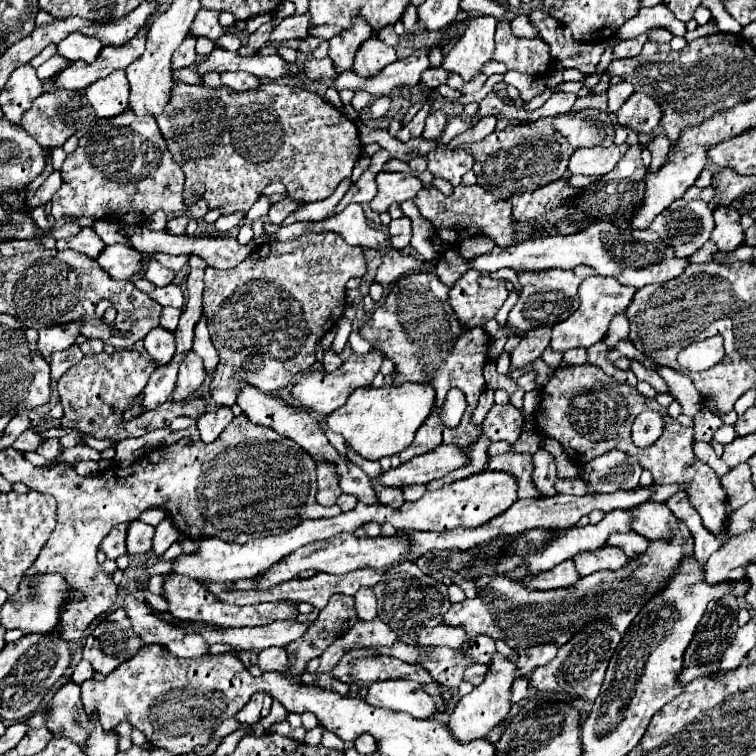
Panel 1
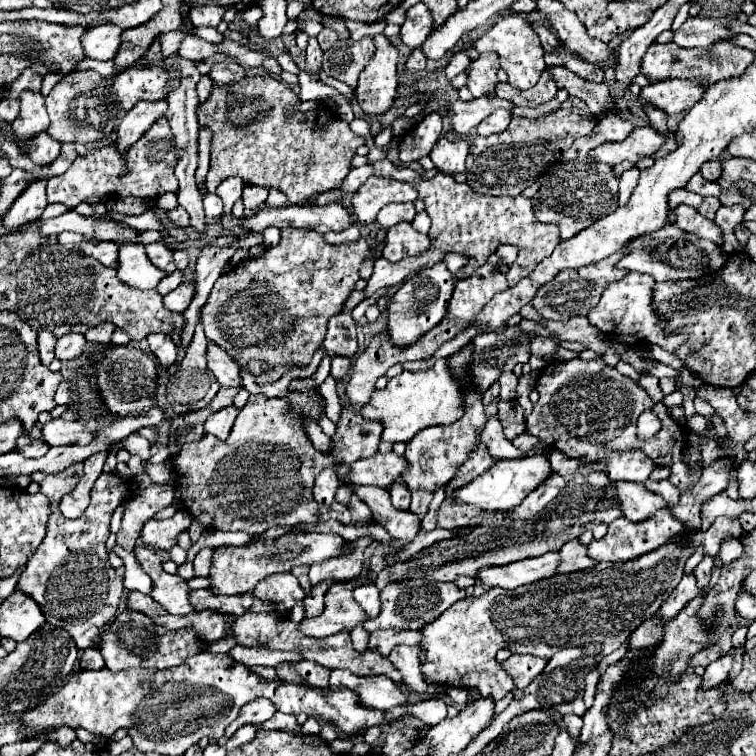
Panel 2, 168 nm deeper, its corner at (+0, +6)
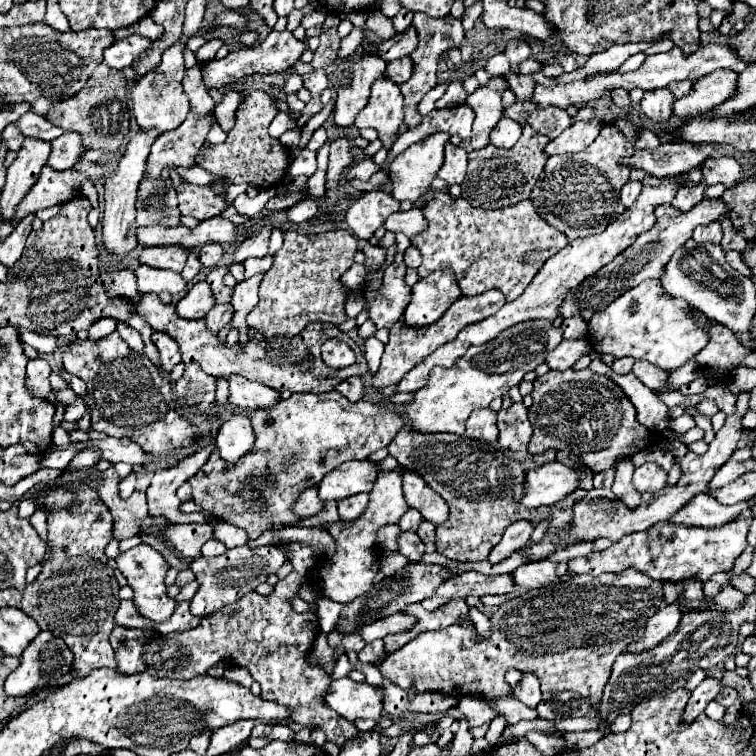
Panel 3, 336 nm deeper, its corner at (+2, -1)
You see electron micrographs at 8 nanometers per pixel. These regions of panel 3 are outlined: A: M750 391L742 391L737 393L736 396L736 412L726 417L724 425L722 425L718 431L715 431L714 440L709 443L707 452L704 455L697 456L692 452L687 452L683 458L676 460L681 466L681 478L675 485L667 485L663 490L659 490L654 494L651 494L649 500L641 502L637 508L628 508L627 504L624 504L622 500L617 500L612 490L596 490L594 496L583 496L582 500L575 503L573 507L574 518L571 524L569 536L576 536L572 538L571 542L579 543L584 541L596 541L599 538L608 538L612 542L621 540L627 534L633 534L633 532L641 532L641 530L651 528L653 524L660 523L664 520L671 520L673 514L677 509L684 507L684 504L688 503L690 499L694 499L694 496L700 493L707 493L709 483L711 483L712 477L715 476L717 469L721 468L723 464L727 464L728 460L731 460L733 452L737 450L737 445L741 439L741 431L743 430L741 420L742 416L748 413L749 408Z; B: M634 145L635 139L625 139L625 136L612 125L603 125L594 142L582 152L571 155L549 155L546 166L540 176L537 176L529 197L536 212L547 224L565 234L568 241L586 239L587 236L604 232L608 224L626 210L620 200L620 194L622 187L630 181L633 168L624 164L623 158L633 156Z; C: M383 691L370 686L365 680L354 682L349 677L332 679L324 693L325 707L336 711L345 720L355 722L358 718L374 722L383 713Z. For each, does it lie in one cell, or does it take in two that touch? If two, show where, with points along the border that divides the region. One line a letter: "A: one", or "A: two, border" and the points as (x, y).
A: one
B: one
C: one

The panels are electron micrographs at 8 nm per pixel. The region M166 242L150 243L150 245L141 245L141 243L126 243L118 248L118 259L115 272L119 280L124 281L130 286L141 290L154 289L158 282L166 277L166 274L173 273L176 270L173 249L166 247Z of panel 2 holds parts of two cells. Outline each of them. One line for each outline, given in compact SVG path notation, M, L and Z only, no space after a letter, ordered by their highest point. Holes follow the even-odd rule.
M156 242L150 243L150 245L145 245L146 256L150 259L150 262L160 269L164 274L173 273L176 270L173 249L166 247L168 243L166 242Z
M126 243L118 248L115 272L119 280L141 290L154 289L166 277L146 256L145 246L141 243Z

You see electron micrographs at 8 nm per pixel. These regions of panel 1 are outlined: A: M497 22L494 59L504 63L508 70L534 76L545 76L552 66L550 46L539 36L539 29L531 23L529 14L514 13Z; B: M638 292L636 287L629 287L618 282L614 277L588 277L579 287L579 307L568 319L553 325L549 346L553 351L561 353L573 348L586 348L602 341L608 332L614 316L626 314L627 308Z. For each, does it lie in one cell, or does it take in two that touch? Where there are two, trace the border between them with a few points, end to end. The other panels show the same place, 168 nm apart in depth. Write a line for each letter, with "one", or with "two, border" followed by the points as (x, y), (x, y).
A: two, border (511, 17), (510, 30), (514, 34), (526, 38), (539, 36)
B: one

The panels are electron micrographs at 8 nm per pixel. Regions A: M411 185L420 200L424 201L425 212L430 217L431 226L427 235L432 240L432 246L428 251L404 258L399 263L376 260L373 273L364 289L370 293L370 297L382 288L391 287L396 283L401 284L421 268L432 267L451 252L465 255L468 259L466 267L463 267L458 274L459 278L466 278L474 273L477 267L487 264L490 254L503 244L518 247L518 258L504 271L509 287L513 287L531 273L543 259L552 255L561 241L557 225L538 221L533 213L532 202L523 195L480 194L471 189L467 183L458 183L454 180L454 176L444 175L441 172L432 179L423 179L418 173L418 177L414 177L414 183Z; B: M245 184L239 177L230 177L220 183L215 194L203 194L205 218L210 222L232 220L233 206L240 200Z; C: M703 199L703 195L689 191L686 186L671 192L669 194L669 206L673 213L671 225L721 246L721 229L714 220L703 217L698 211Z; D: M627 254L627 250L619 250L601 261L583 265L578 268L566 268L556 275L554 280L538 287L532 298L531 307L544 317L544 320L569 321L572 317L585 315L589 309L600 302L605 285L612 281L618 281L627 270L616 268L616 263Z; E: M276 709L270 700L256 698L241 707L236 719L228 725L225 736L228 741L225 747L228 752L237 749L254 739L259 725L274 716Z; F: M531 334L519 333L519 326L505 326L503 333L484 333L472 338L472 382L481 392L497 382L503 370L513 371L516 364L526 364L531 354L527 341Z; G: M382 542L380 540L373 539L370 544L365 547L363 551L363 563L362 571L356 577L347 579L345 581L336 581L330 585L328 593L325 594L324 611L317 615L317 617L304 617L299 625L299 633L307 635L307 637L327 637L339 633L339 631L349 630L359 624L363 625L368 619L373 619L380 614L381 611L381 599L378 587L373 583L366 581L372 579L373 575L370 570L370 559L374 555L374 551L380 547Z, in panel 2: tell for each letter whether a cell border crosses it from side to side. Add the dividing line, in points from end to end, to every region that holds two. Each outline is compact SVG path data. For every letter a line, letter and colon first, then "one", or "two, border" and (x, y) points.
A: one
B: two, border (214, 194), (222, 202), (222, 214), (220, 216), (222, 220)
C: two, border (697, 208), (690, 204), (680, 203), (671, 209)
D: one
E: two, border (258, 726), (255, 724), (240, 726), (229, 738)
F: one
G: two, border (366, 583), (357, 585), (353, 589), (352, 596), (369, 618)

